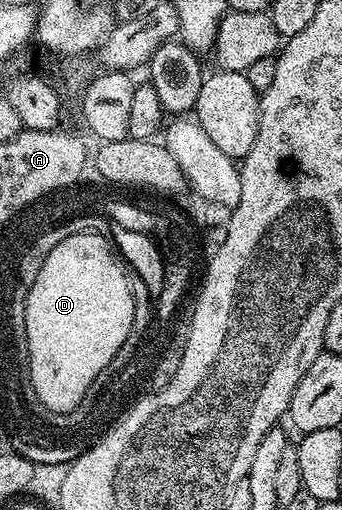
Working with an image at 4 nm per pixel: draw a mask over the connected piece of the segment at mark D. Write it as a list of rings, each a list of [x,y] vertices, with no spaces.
[[[99,234],[72,236],[43,262],[39,278],[35,278],[26,300],[26,336],[29,347],[29,381],[34,397],[40,404],[52,412],[73,412],[75,406],[83,402],[83,394],[95,380],[95,376],[123,346],[132,326],[129,324],[129,312],[133,308],[127,298],[125,279],[120,278],[119,270],[111,265],[112,247],[109,240],[99,238]]]

